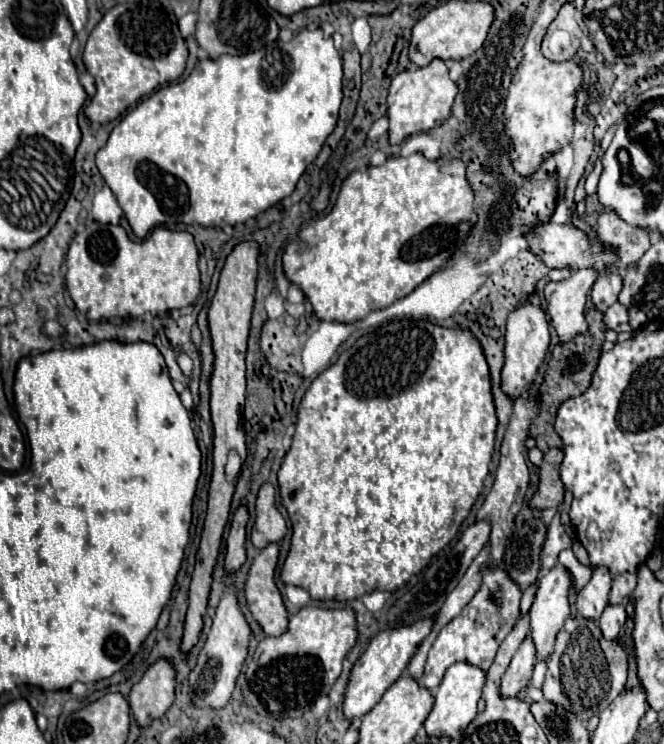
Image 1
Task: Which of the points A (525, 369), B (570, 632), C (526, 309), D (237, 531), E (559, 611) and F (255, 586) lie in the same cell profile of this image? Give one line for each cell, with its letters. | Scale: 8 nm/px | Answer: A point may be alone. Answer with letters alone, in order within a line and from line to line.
A C
B
D
E
F

